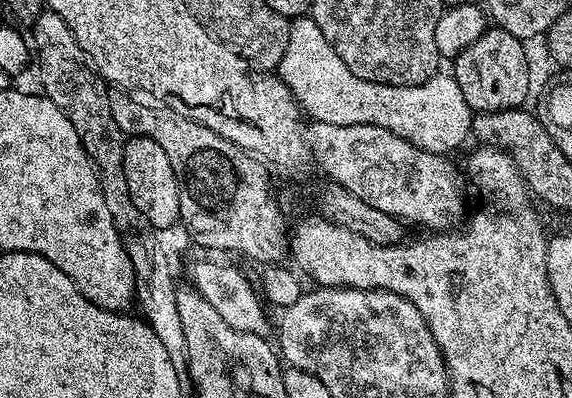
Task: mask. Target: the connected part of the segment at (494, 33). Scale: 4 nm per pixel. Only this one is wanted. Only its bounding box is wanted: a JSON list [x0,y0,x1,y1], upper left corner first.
[450,28,532,114]

